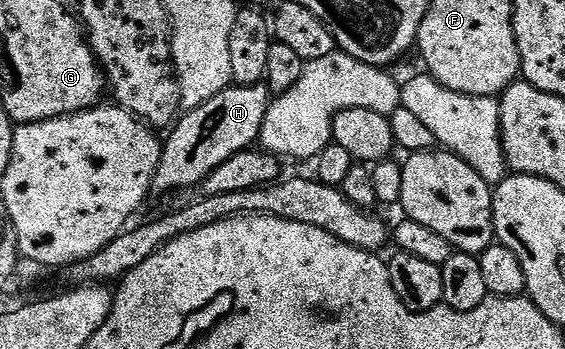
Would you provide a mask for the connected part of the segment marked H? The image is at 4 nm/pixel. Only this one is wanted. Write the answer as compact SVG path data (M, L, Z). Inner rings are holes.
M265 83L243 84L225 88L208 102L191 107L187 111L190 113L186 117L183 115L169 129L170 137L165 137L160 166L154 175L153 191L157 193L178 192L181 188L197 189L202 179L216 170L216 166L257 145L271 99L272 93Z

